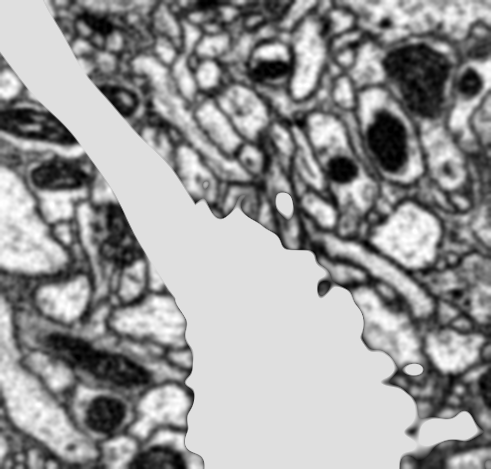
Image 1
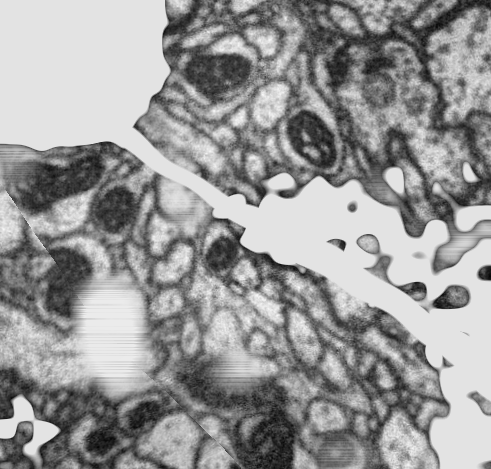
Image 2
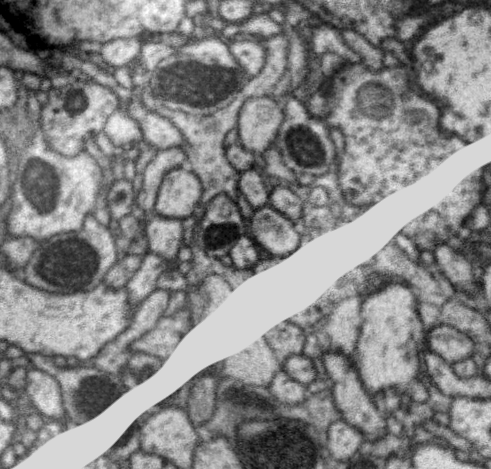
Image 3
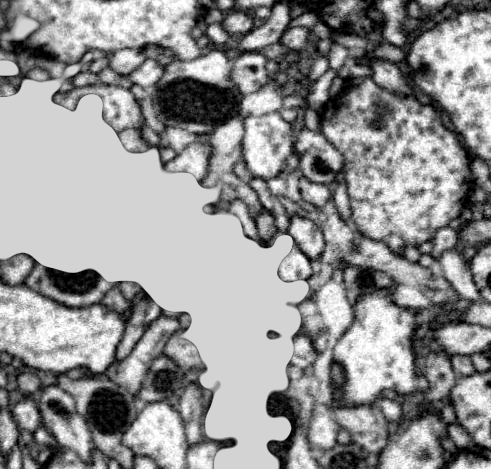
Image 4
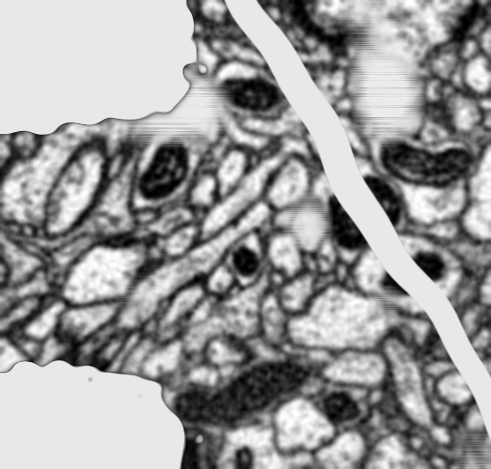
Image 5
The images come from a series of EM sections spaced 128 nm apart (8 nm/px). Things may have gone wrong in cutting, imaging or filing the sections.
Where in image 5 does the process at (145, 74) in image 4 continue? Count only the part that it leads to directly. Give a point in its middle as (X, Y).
(228, 49)

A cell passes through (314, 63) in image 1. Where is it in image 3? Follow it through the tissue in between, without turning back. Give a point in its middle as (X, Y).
(259, 120)

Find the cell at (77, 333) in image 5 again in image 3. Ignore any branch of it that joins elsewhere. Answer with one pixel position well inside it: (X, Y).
(454, 347)

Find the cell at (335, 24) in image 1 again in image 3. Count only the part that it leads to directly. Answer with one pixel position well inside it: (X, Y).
(250, 54)

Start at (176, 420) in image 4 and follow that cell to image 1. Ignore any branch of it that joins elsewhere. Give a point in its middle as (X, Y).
(169, 405)

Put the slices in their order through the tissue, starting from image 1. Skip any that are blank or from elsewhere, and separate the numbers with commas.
1, 5, 2, 3, 4

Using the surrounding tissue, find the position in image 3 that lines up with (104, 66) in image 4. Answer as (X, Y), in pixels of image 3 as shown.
(95, 53)

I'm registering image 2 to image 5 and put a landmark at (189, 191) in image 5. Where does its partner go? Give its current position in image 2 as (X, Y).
(288, 163)

